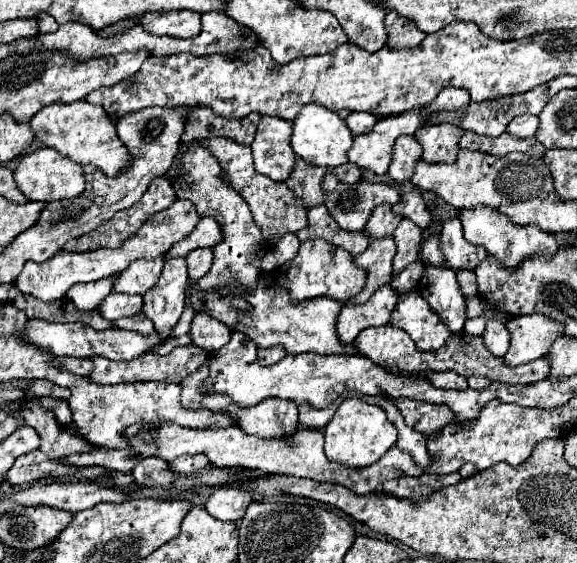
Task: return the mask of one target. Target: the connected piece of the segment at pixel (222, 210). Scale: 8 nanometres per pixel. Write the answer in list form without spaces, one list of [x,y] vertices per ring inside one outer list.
[[[193,144],[187,152],[183,152],[177,160],[177,184],[175,192],[179,200],[191,200],[199,212],[199,216],[211,216],[223,226],[223,242],[213,248],[215,260],[211,270],[197,282],[201,290],[223,288],[229,282],[241,282],[245,288],[255,288],[257,276],[261,272],[261,258],[267,252],[267,244],[261,236],[261,230],[253,222],[251,210],[247,202],[225,182],[225,174],[217,162],[217,158],[201,144]]]

